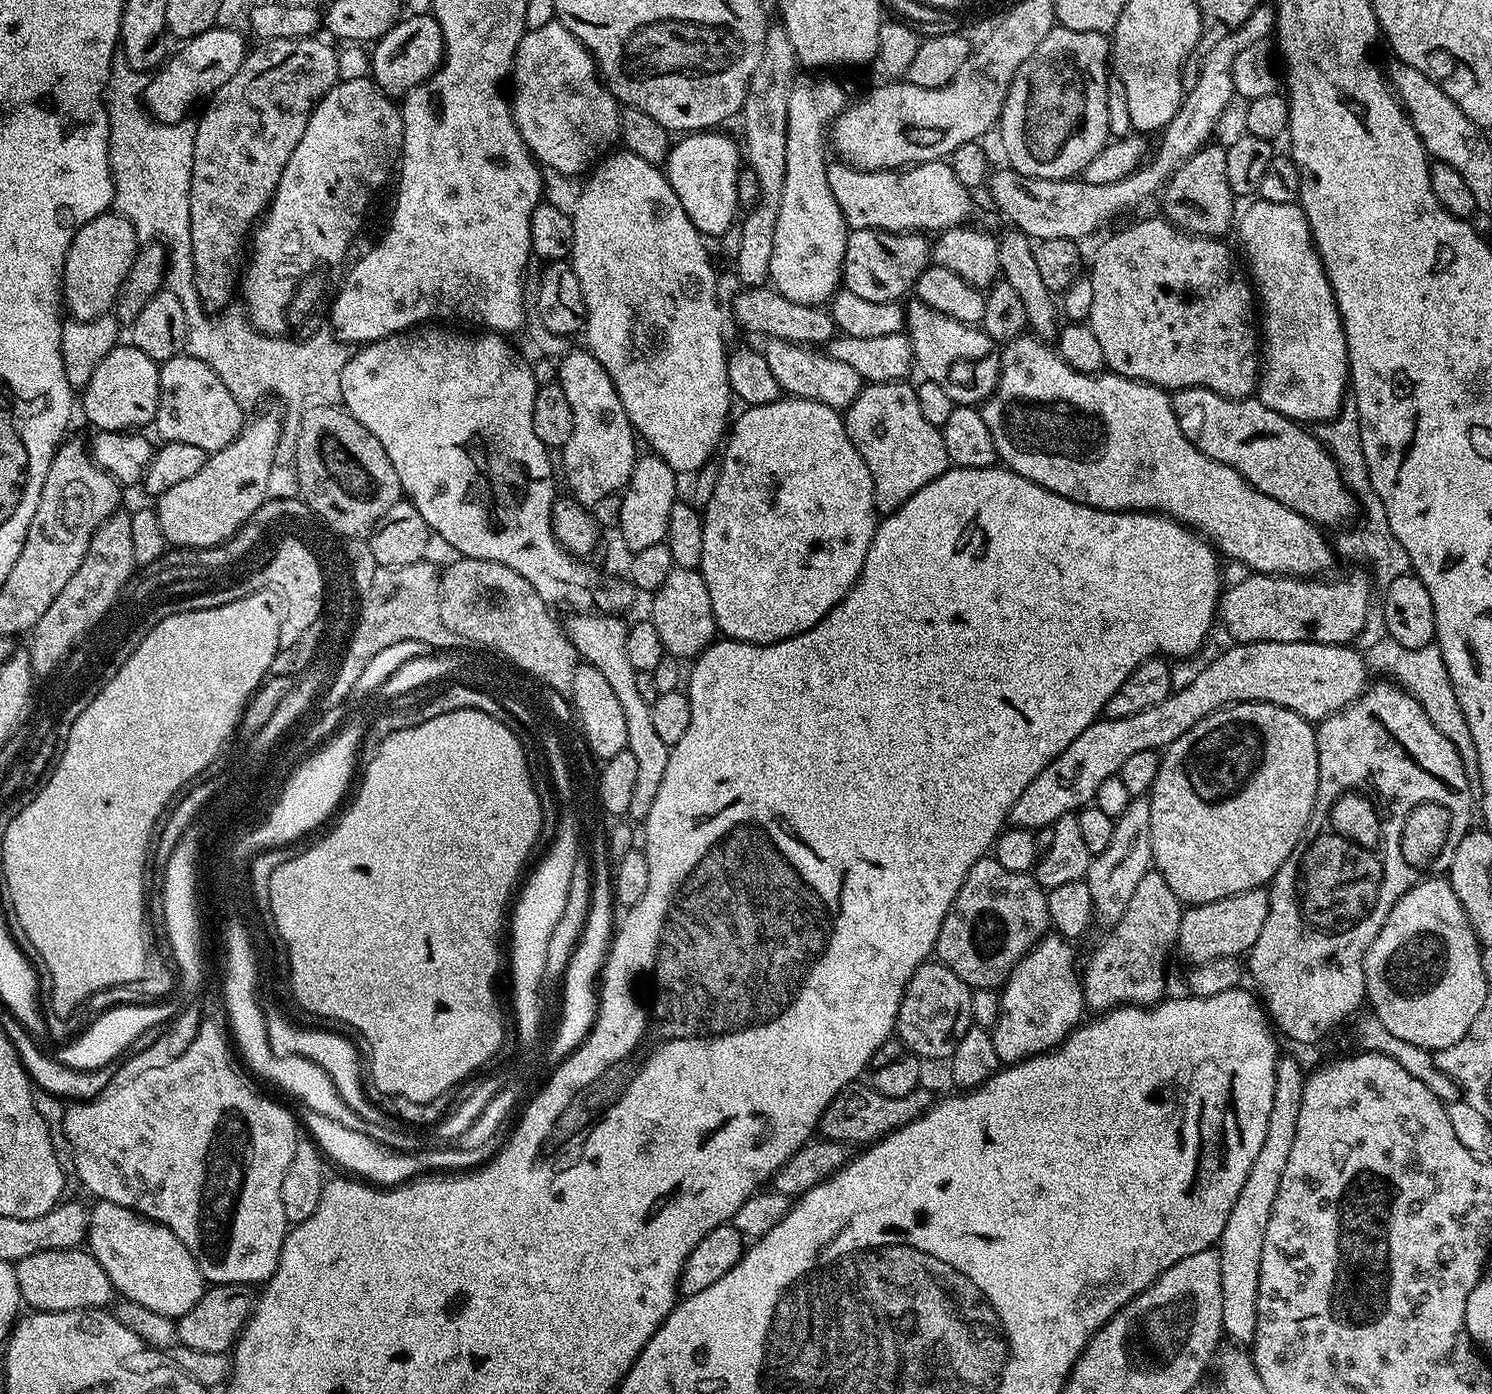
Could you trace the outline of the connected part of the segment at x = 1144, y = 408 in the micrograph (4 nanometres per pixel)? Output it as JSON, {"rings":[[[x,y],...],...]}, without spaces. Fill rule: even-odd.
{"rings":[[[1021,334],[1015,340],[1009,340],[1007,344],[1003,345],[1000,352],[1000,377],[992,395],[984,401],[979,411],[986,422],[986,430],[990,430],[990,438],[994,438],[996,455],[1002,461],[1003,467],[1011,468],[1022,478],[1026,478],[1054,494],[1062,494],[1062,498],[1077,500],[1079,504],[1085,504],[1091,508],[1101,508],[1104,512],[1159,512],[1167,514],[1178,523],[1185,524],[1187,528],[1200,533],[1221,557],[1229,556],[1230,559],[1245,564],[1248,570],[1256,574],[1316,578],[1327,573],[1324,571],[1332,564],[1332,558],[1334,559],[1333,545],[1328,536],[1326,538],[1320,533],[1323,531],[1313,521],[1306,519],[1305,516],[1298,514],[1292,508],[1288,508],[1282,502],[1262,494],[1255,486],[1248,483],[1242,474],[1238,474],[1238,470],[1210,458],[1205,452],[1198,450],[1194,444],[1188,441],[1186,434],[1182,434],[1182,430],[1178,426],[1172,397],[1165,389],[1156,388],[1153,384],[1147,384],[1141,380],[1131,380],[1111,370],[1101,370],[1095,374],[1079,372],[1063,360],[1055,347],[1049,346],[1045,341],[1031,334]]]}

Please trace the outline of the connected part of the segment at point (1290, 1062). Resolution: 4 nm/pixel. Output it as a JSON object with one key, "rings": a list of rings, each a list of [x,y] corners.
{"rings":[[[1281,1055],[1277,1059],[1274,1102],[1270,1106],[1270,1118],[1266,1118],[1266,1139],[1258,1150],[1258,1158],[1254,1158],[1254,1166],[1250,1166],[1250,1174],[1246,1174],[1246,1183],[1238,1193],[1238,1202],[1234,1202],[1234,1210],[1230,1210],[1230,1218],[1226,1218],[1226,1230],[1222,1230],[1218,1241],[1223,1335],[1236,1346],[1251,1345],[1256,1338],[1262,1246],[1266,1242],[1266,1226],[1270,1226],[1274,1198],[1278,1198],[1278,1186],[1282,1186],[1282,1174],[1290,1159],[1290,1149],[1294,1147],[1294,1134],[1298,1134],[1298,1113],[1302,1108],[1305,1079],[1306,1068],[1294,1057]]]}

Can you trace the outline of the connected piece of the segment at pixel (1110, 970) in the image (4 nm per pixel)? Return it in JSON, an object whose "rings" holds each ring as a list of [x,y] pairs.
{"rings":[[[1155,870],[1142,874],[1138,886],[1130,898],[1128,909],[1122,914],[1117,926],[1107,933],[1108,940],[1104,940],[1092,952],[1088,965],[1082,968],[1082,983],[1084,986],[1084,1003],[1089,1009],[1107,1010],[1121,1006],[1151,1006],[1165,999],[1164,992],[1164,967],[1168,964],[1168,951],[1177,947],[1178,926],[1182,902],[1170,890],[1166,878]]]}

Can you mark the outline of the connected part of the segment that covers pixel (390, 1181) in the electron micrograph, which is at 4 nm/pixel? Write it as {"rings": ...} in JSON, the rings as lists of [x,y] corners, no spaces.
{"rings":[[[354,1130],[354,1138],[320,1138],[316,1146],[331,1163],[333,1160],[338,1167],[345,1168],[348,1171],[345,1173],[351,1174],[361,1181],[371,1182],[376,1186],[403,1185],[419,1174],[427,1173],[424,1172],[427,1168],[472,1170],[483,1165],[486,1160],[484,1148],[462,1150],[457,1146],[451,1146],[451,1148],[440,1148],[437,1152],[417,1151],[413,1154],[412,1152],[397,1152],[395,1148],[387,1148],[381,1144],[379,1146],[366,1146],[366,1134],[358,1134],[358,1130]]]}

